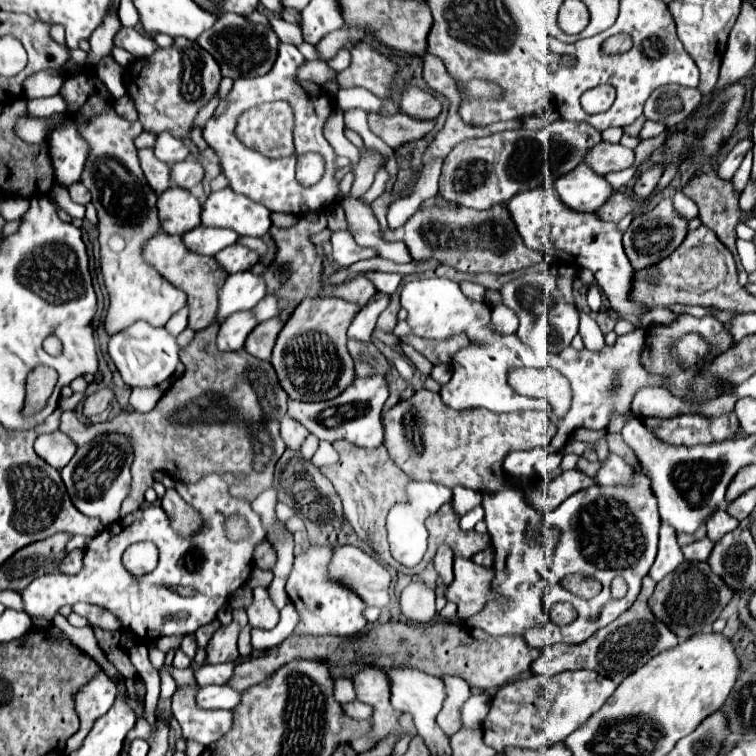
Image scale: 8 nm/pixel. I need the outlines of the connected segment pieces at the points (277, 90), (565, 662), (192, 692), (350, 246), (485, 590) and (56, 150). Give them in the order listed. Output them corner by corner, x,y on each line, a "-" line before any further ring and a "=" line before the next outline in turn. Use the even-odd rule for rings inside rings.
280,43
278,59
276,59
274,67
266,75
260,75
256,79
236,79
234,87
230,89
226,99
220,101
214,115
202,127
202,137
214,149
214,153
220,157
222,173
226,175
228,187
232,191
236,191
256,203
266,205
270,211
284,211
284,213
292,213
292,215
306,215
310,211
318,211
322,207
332,205
338,197
338,181
334,181
336,153
332,151
332,147
328,145
328,141
324,139
324,133
322,133
322,129
332,113
332,101
322,93
322,89
316,83
312,83
312,81
300,83
298,81
296,69
302,65
302,61
304,61
304,57
294,45
-
270,101
286,101
286,103
290,103
292,111
296,111
296,127
294,127
296,151
292,155
280,157
280,159
268,159
256,151
248,151
248,147
244,147
234,135
236,119
242,111
246,111
254,105
260,105
260,103
270,103
-
304,153
318,153
324,157
324,177
312,187
300,185
294,175
298,157
=
646,575
636,603
624,615
620,615
610,625
598,629
592,635
592,639
588,639
584,643
578,643
578,645
556,643
556,645
546,647
540,653
540,657
536,659
536,663
532,663
532,671
534,671
534,665
536,665
536,673
540,673
540,675
556,675
556,673
562,673
568,669
592,669
604,677
610,677
618,685
624,677
634,673
638,667
646,665
658,653
676,647
678,637
660,619
656,619
648,607
648,599
650,599
654,587
656,587
656,581
652,581
=
198,685
178,689
172,697
172,713
182,727
184,739
194,739
208,747
210,743
224,737
224,733
228,733
232,725
232,713
229,710
204,711
196,707
196,691
=
336,231
332,235
332,247
334,247
334,253
332,253
334,261
340,267
350,267
356,261
376,257
376,249
358,245
348,231
=
454,559
454,581
448,585
444,597
458,605
458,619
466,621
492,601
492,581
494,569
476,565
470,559
=
64,121
50,135
50,161
56,171
56,179
62,185
72,185
80,181
80,171
84,169
84,159
88,153
88,145
82,135
76,131
74,123

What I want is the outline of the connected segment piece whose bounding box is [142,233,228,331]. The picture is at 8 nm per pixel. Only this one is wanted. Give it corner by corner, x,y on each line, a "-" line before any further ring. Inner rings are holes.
156,233
152,239
148,239
142,249
142,257
164,279
168,279
168,283
172,283
174,287
186,293
188,309
190,309
190,319
188,319
190,329
200,331
212,325
218,311
218,291
224,285
224,279
228,277
228,273
222,267
218,267
214,257
202,257
190,253
178,235
166,235
166,233

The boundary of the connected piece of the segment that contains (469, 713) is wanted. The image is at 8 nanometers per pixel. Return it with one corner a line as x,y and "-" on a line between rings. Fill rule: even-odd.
474,693
462,707
464,727
482,729
482,723
486,719
488,707
490,707
490,695
488,693

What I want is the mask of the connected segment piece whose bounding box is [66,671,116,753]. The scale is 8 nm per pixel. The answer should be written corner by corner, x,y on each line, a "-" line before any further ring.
104,671
96,673
84,687
76,691
74,705
76,715
80,717
80,729
66,741
66,753
72,753
82,745
92,723
112,707
114,697
116,697
116,683

